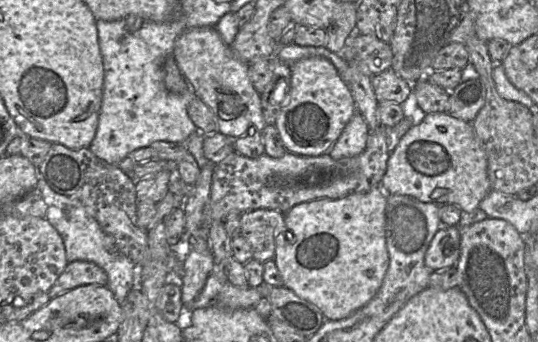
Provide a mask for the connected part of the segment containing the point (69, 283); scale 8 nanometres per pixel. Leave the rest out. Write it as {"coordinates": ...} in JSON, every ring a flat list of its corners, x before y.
{"coordinates":[[76,260,69,262,48,291,50,299,87,284,106,285,108,281,106,272,98,265,88,261]]}

